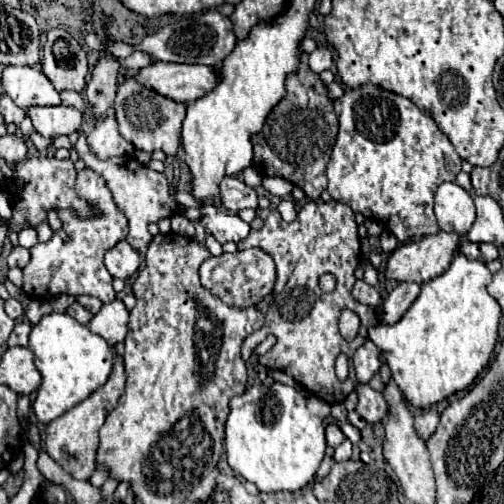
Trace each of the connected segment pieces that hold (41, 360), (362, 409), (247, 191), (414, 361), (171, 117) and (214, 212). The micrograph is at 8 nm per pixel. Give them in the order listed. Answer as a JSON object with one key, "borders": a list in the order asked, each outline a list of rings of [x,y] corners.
{"borders":[[[[57,312],[43,316],[41,322],[33,326],[29,334],[29,350],[33,350],[35,366],[43,376],[37,398],[33,402],[33,412],[43,424],[59,418],[95,390],[99,390],[107,382],[113,366],[111,348],[99,334],[91,332],[75,318]]],[[[357,384],[357,412],[369,422],[369,424],[377,424],[381,422],[381,418],[385,416],[385,408],[381,408],[383,402],[383,394],[375,392],[369,384]]],[[[227,176],[221,182],[221,202],[231,212],[239,212],[243,208],[257,208],[257,194],[243,180]]],[[[457,254],[451,260],[451,266],[437,276],[435,280],[423,284],[419,298],[411,304],[411,308],[403,314],[403,318],[395,324],[377,324],[368,330],[368,339],[373,340],[391,368],[393,380],[403,392],[403,398],[415,408],[431,408],[439,404],[447,396],[465,390],[473,384],[473,380],[481,374],[481,370],[489,364],[497,342],[497,326],[501,308],[495,298],[489,296],[487,284],[491,282],[491,272],[487,270],[485,262],[481,260],[467,260],[465,256]]],[[[125,76],[115,98],[115,118],[119,132],[129,140],[137,150],[153,152],[163,150],[167,156],[175,156],[181,138],[181,122],[185,118],[185,104],[175,102],[167,96],[157,94],[155,90],[139,84],[133,76]]],[[[201,204],[201,224],[205,226],[207,234],[213,234],[217,242],[239,242],[249,234],[249,224],[243,222],[239,216],[227,214],[221,206],[215,204]]]]}

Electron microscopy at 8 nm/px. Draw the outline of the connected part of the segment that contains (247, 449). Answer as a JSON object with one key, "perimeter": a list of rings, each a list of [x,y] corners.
{"perimeter":[[[281,382],[251,386],[231,400],[231,412],[225,424],[225,450],[231,468],[261,492],[297,492],[305,488],[325,458],[323,418],[327,414],[327,402],[315,396],[305,398]]]}

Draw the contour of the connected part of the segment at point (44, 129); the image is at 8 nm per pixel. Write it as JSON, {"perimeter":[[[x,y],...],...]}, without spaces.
{"perimeter":[[[33,106],[27,110],[33,126],[39,134],[53,138],[53,136],[61,136],[61,134],[71,134],[77,132],[81,128],[83,116],[77,108],[73,106]]]}

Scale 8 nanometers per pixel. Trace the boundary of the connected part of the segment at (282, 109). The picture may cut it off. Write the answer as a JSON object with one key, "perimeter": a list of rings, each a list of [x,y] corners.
{"perimeter":[[[301,52],[299,68],[285,78],[285,98],[271,110],[261,132],[253,136],[253,168],[261,176],[281,176],[299,186],[309,200],[317,200],[327,188],[325,168],[339,132],[333,102],[327,98],[327,86],[307,66],[307,54]]]}

